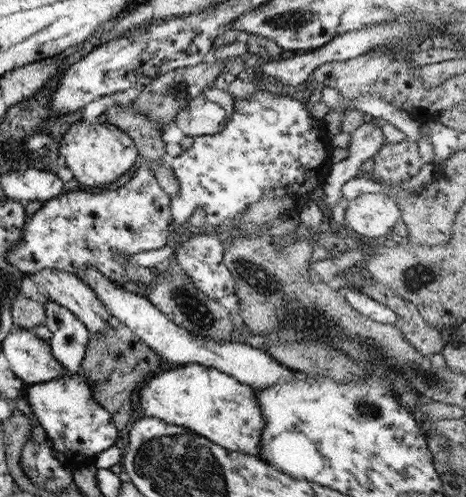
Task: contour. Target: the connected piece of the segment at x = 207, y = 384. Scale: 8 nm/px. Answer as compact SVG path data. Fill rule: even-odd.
M182 364L182 367L164 367L146 380L142 388L140 402L141 412L146 417L154 417L165 423L175 424L191 431L199 436L221 445L226 450L245 452L252 456L260 457L260 434L265 427L265 418L259 407L255 390L246 384L238 382L234 377L220 372L216 368L206 367L202 364Z

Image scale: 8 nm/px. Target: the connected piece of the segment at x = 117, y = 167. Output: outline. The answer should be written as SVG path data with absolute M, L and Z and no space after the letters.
M78 116L59 142L60 155L64 156L66 166L80 184L93 190L106 186L130 172L139 156L131 136L113 124L98 119L91 124L81 121Z

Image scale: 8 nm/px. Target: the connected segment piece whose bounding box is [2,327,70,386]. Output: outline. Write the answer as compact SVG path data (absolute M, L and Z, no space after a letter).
M14 327L2 343L2 352L10 363L9 369L12 370L18 378L21 378L26 386L45 383L70 375L65 374L65 366L62 366L62 364L56 360L48 341L38 338L32 329Z

